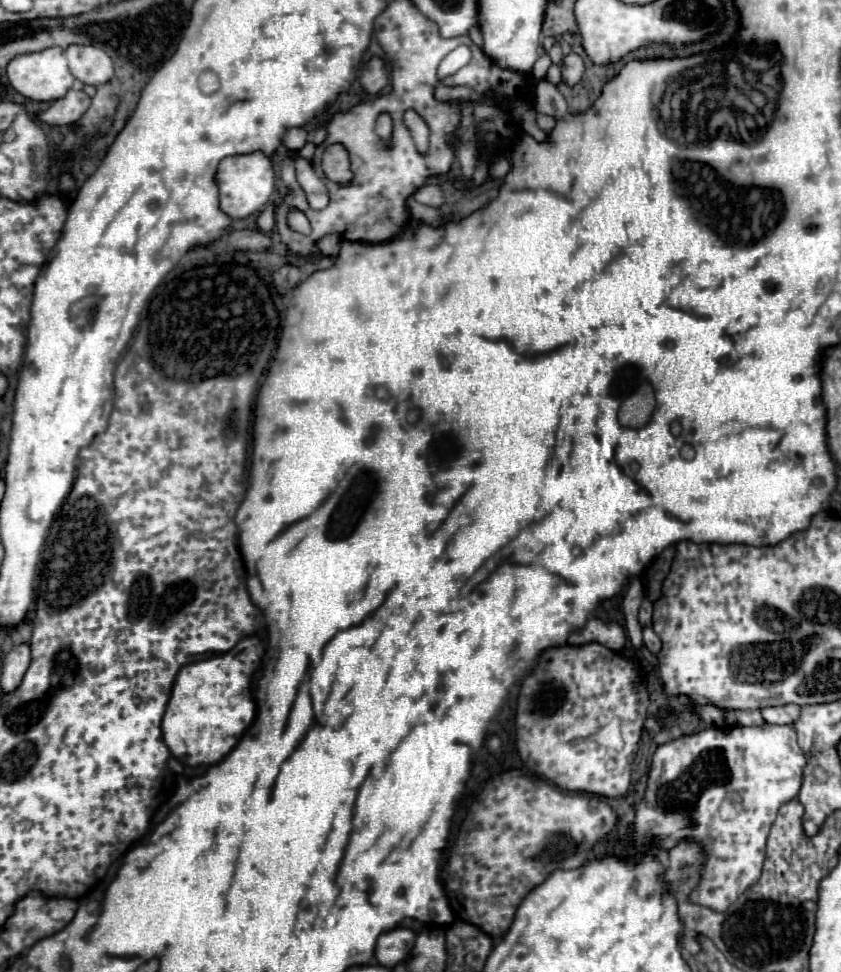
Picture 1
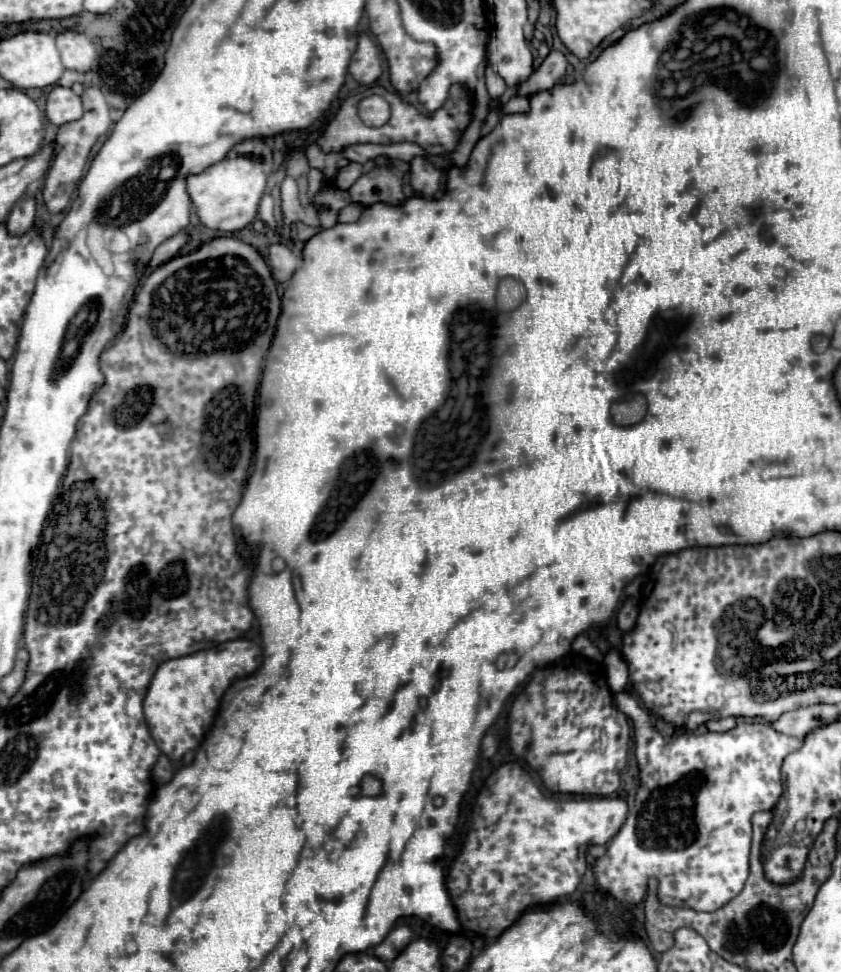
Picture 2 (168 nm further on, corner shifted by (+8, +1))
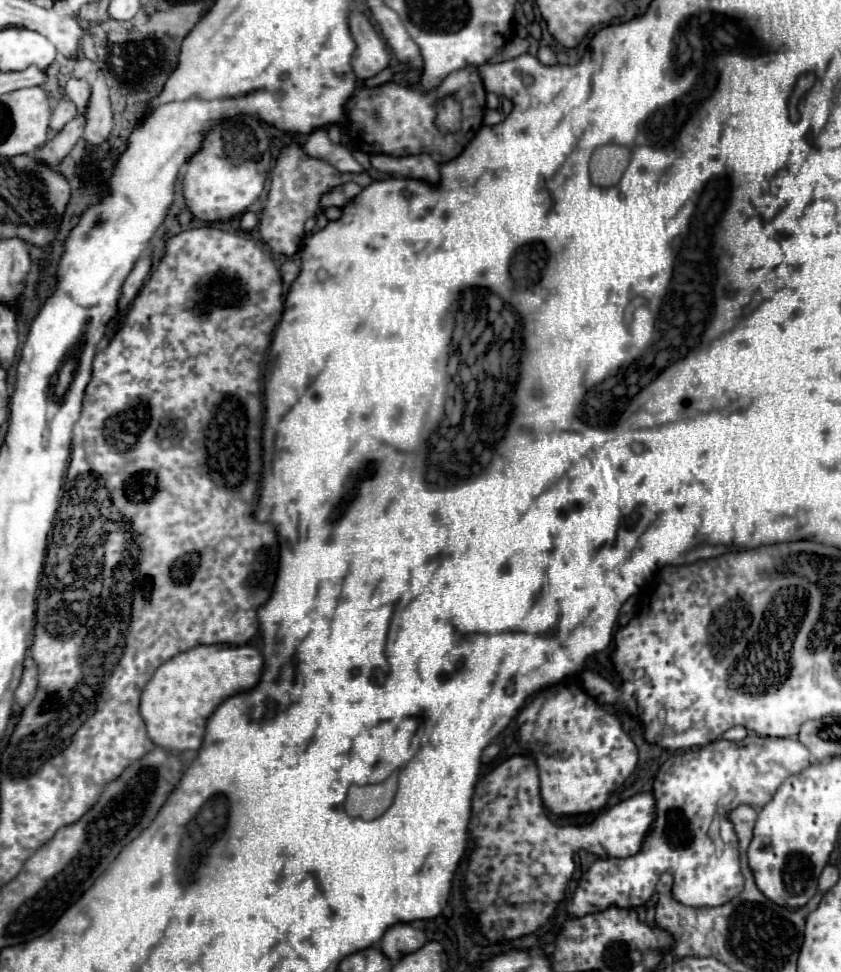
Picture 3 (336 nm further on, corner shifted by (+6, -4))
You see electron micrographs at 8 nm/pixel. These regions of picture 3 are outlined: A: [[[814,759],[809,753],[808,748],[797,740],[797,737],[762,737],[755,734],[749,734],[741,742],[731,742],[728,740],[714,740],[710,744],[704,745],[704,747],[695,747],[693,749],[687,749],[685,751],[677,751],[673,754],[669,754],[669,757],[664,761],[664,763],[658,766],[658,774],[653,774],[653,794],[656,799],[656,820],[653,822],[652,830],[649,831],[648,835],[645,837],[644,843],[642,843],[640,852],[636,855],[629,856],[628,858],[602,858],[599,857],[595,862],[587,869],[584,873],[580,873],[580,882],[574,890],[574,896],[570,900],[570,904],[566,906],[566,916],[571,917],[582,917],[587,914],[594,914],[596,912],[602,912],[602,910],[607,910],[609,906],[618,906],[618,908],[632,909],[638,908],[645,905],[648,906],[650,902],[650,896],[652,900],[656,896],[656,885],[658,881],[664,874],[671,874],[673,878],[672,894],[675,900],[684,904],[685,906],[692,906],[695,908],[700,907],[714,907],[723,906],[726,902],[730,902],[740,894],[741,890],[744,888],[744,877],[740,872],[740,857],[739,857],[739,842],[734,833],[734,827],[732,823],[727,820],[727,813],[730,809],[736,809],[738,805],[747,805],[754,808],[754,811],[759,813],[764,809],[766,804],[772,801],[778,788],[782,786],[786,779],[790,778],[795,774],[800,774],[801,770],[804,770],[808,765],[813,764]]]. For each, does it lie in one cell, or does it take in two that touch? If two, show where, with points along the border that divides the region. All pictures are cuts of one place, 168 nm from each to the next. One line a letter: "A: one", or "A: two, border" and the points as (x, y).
A: one

